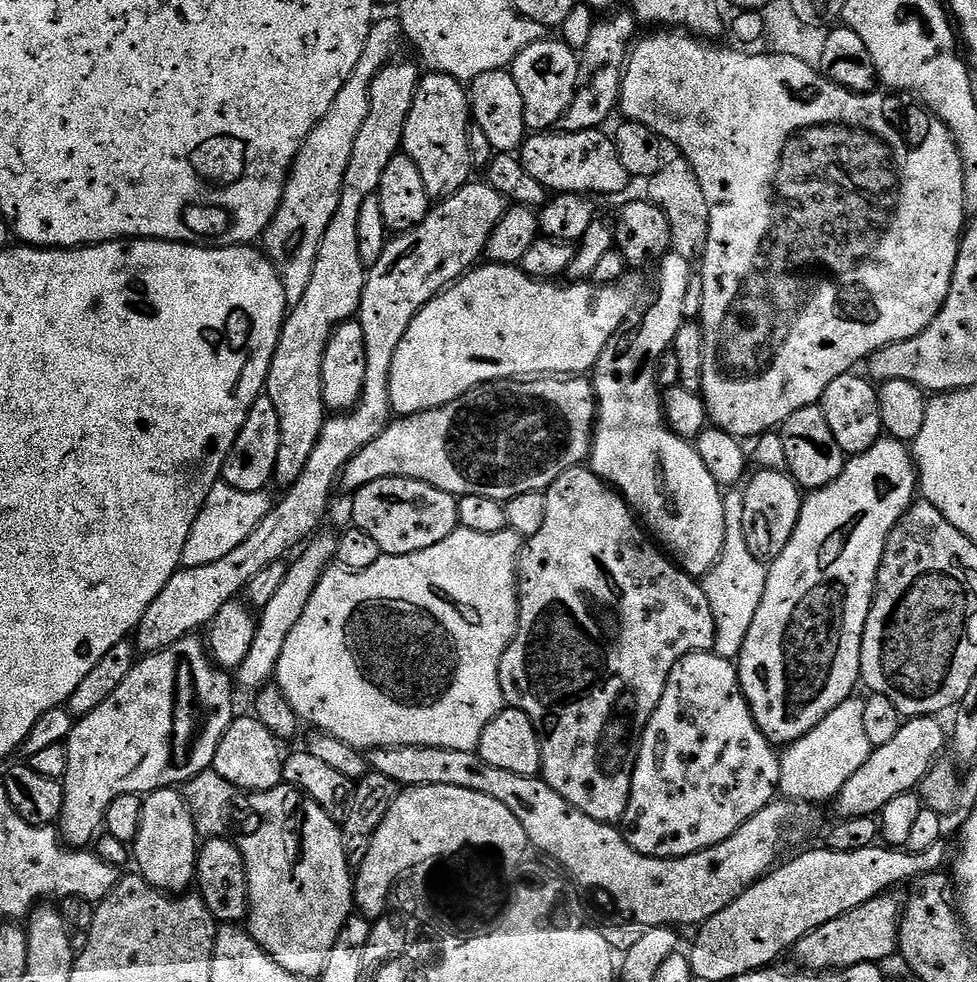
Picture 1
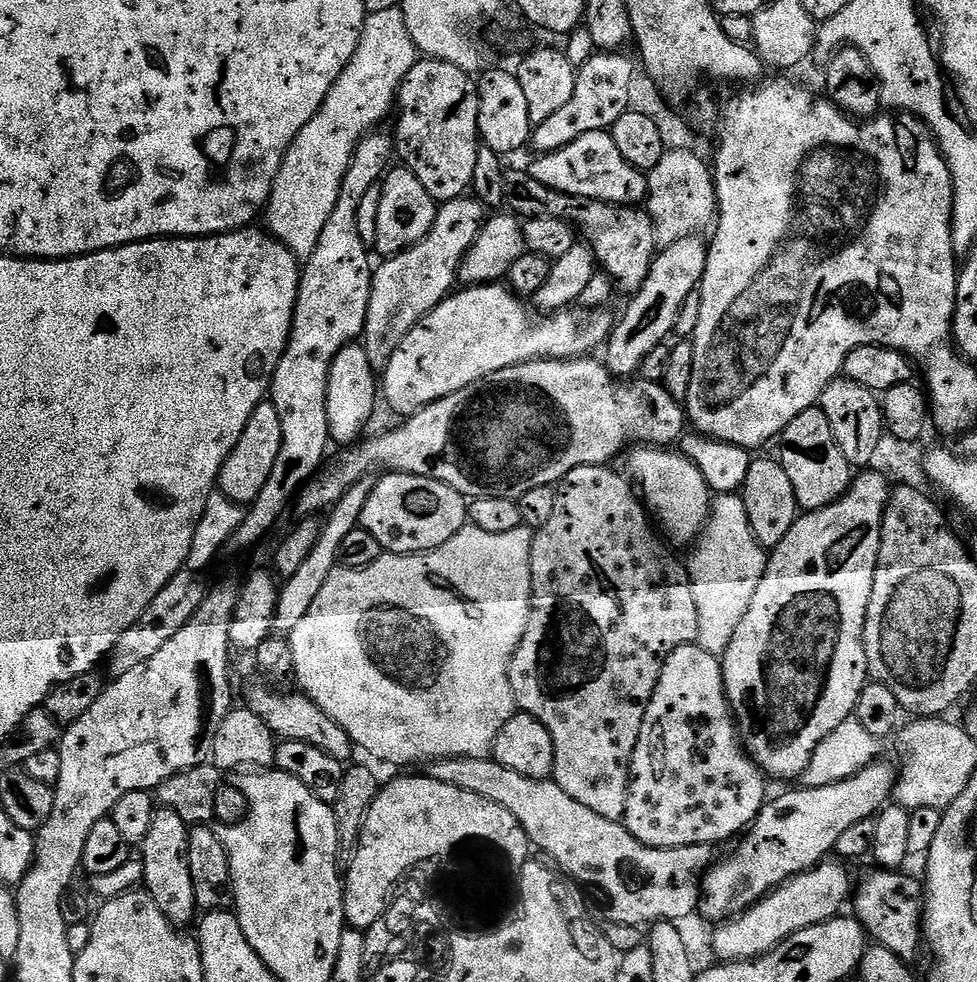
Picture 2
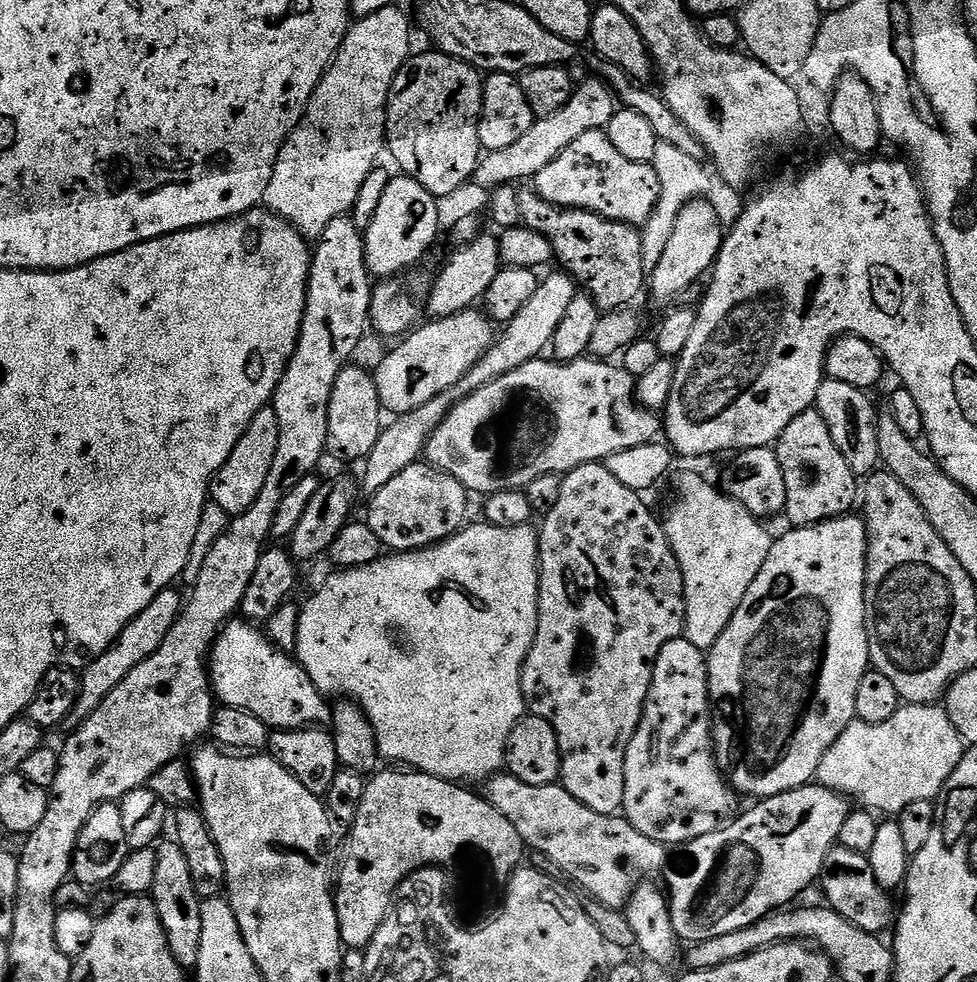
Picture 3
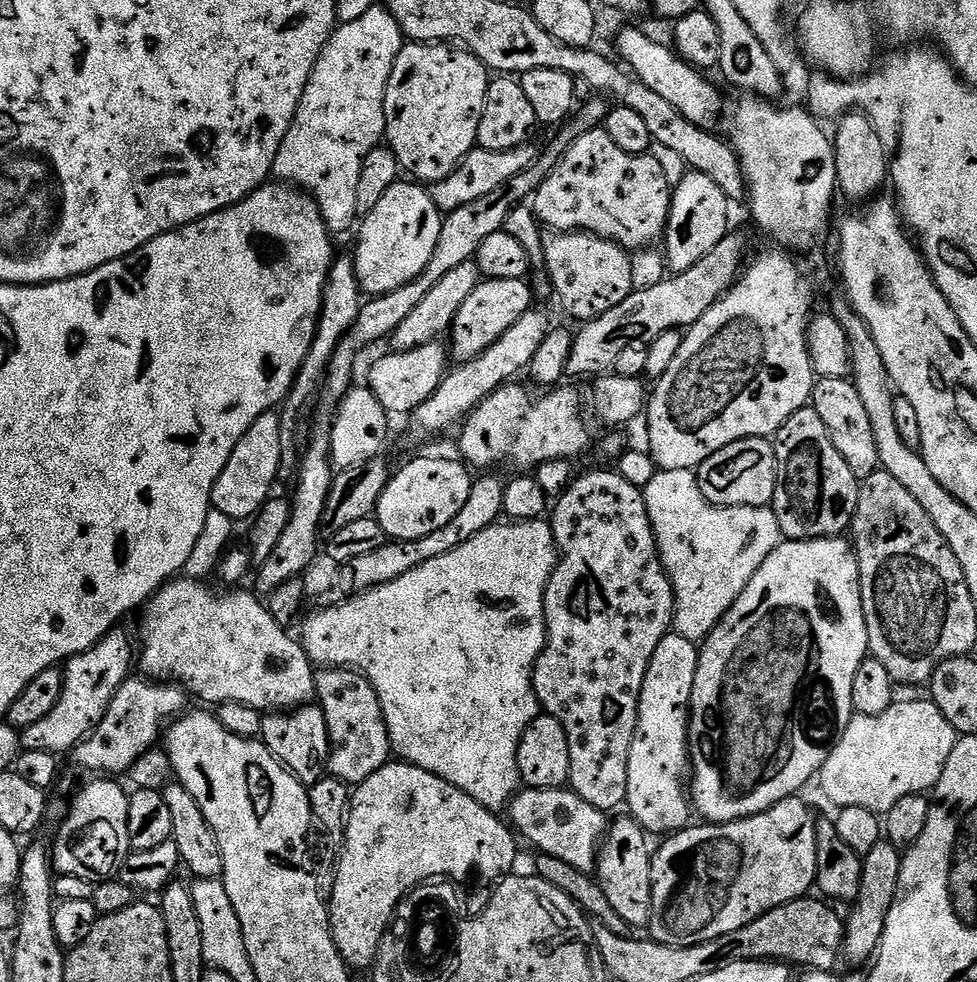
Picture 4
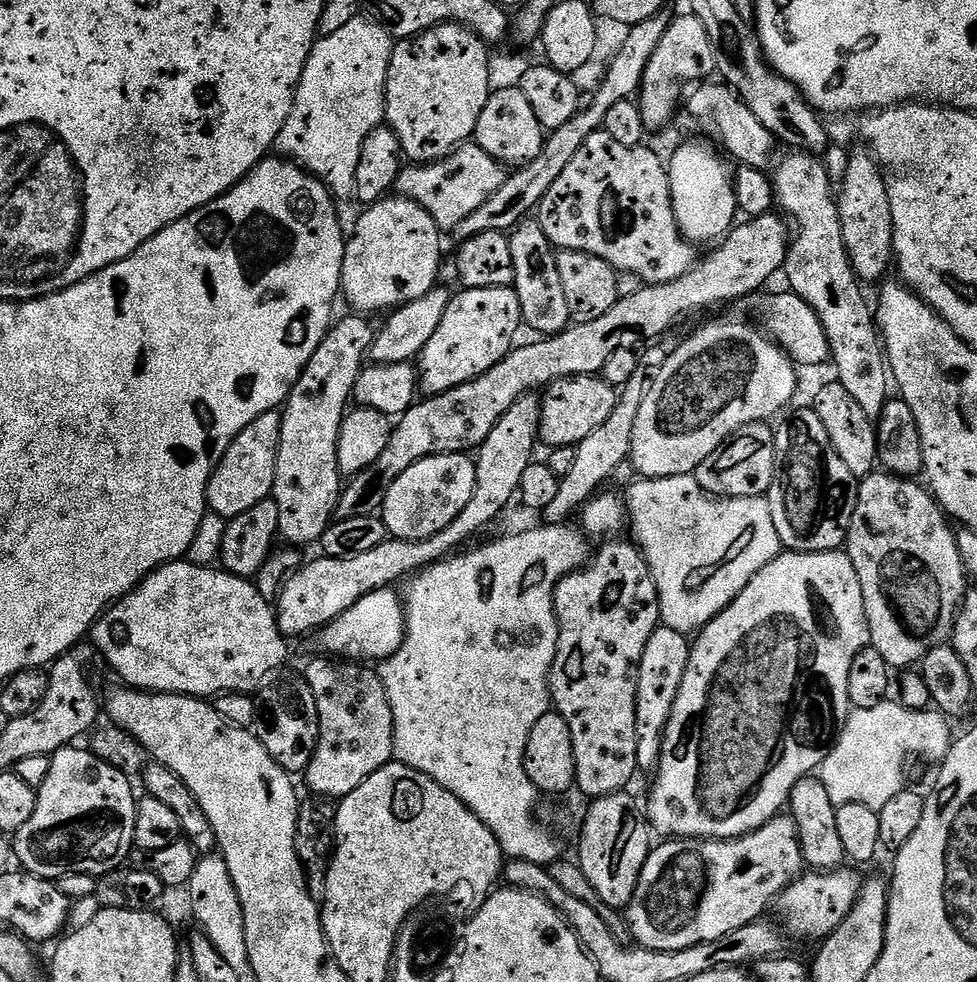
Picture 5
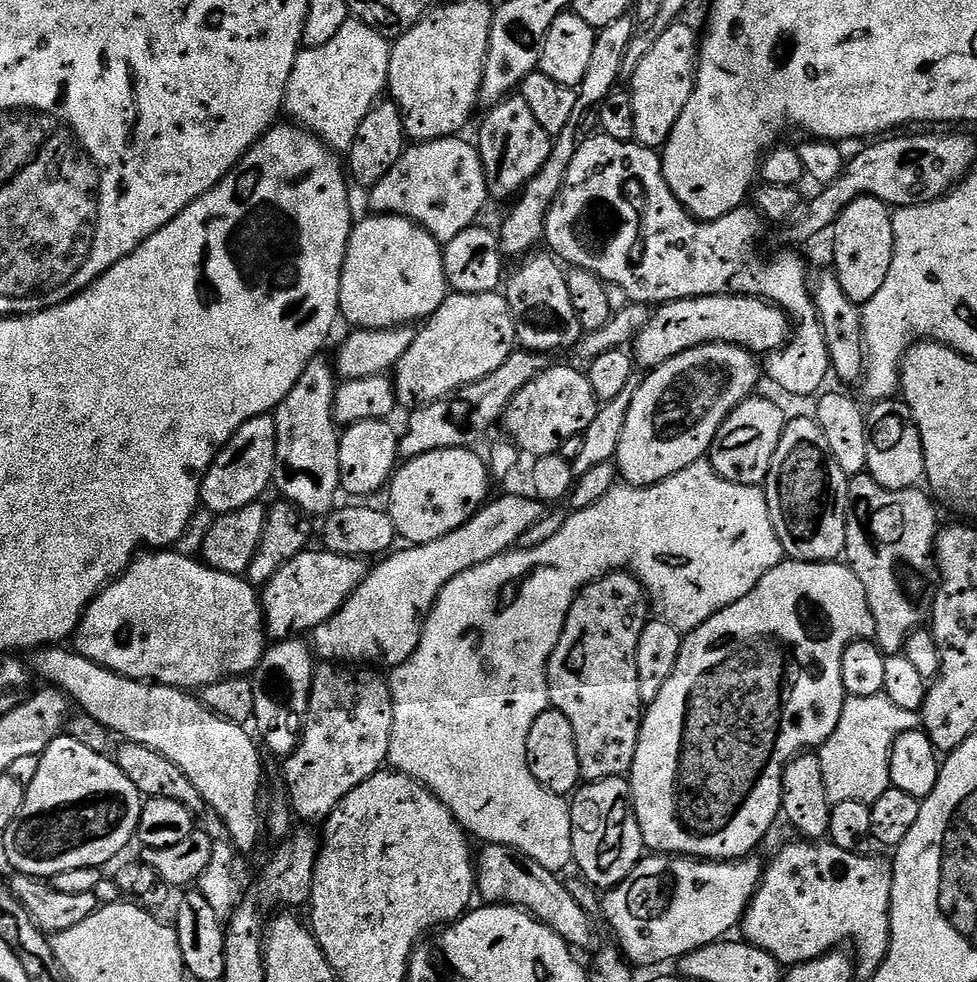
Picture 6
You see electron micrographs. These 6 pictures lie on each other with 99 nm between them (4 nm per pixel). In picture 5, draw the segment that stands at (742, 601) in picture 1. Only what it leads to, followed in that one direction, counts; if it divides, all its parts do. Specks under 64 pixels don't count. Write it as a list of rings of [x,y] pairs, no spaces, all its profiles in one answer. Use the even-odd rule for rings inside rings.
[[[695,475],[654,478],[653,480],[640,478],[637,481],[637,484],[630,485],[628,492],[626,491],[626,516],[630,521],[630,528],[632,524],[631,539],[643,552],[652,571],[652,577],[660,595],[661,625],[670,630],[678,630],[683,636],[691,637],[693,634],[699,633],[700,629],[705,628],[718,614],[722,614],[722,610],[726,610],[726,606],[730,606],[730,602],[734,602],[734,598],[738,598],[738,594],[742,594],[742,590],[746,590],[746,586],[754,578],[754,574],[758,574],[758,570],[765,568],[775,556],[780,555],[782,545],[778,538],[778,530],[774,530],[774,518],[770,518],[770,506],[764,496],[743,496],[742,498],[709,496],[702,490],[702,486],[698,486]]]

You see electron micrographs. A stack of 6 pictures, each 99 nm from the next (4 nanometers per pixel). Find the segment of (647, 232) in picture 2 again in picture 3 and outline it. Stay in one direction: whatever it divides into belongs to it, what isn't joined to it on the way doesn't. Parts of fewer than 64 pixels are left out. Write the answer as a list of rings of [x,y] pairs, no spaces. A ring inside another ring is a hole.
[[[531,187],[517,191],[520,224],[545,236],[559,267],[607,314],[627,309],[646,288],[639,227],[602,218],[596,212],[560,208],[542,199]]]

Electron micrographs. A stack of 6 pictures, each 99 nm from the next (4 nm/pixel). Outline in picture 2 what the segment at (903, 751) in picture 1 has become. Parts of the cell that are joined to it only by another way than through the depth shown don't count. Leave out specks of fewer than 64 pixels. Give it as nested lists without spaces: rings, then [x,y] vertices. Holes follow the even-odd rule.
[[[870,763],[858,774],[837,784],[821,788],[800,786],[797,787],[797,792],[784,792],[777,800],[769,799],[764,809],[757,814],[756,823],[743,833],[739,841],[740,849],[730,853],[725,860],[717,859],[704,873],[699,915],[704,915],[708,920],[716,920],[715,922],[729,921],[733,917],[741,916],[748,908],[755,906],[780,885],[820,864],[827,857],[824,855],[835,849],[838,837],[849,826],[854,826],[854,822],[873,819],[893,799],[896,791],[897,769],[880,763]]]

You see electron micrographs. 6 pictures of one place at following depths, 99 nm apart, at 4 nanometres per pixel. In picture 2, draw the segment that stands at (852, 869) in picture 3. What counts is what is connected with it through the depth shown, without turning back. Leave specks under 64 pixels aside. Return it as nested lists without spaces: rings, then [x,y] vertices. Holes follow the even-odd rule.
[[[875,870],[860,885],[854,888],[854,915],[864,927],[865,933],[879,947],[898,954],[906,962],[922,952],[922,921],[924,918],[924,901],[922,884],[904,870]]]

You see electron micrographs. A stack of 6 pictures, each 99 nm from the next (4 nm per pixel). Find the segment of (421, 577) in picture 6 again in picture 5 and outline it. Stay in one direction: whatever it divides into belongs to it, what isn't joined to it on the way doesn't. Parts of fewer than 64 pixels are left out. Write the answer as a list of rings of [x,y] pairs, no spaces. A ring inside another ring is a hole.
[[[395,587],[374,590],[319,629],[320,644],[328,651],[325,653],[348,662],[383,662],[393,656],[402,646],[408,625],[405,601],[396,591]]]

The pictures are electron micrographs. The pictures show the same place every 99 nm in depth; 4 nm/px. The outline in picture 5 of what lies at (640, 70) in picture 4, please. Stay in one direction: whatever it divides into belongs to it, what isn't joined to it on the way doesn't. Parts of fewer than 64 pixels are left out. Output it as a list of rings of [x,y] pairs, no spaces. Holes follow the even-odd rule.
[[[723,82],[697,83],[687,93],[686,108],[687,104],[689,114],[708,124],[709,130],[724,143],[723,151],[729,157],[732,155],[737,160],[737,165],[761,170],[773,167],[772,155],[775,154],[776,148],[778,149],[776,137],[770,134],[770,130],[766,130],[766,126],[762,126],[762,122],[758,122],[758,118],[754,118],[754,110],[750,110],[750,106],[746,106],[746,102],[742,102],[729,85]]]

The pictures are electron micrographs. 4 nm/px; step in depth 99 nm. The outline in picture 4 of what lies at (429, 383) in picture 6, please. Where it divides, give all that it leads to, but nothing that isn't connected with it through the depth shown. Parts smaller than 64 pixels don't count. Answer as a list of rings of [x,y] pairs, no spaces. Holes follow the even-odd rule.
[[[481,279],[474,294],[470,294],[470,298],[466,298],[466,302],[462,302],[462,310],[458,310],[452,323],[450,329],[450,337],[452,336],[451,359],[466,364],[478,358],[488,347],[498,342],[533,307],[532,300],[534,301],[534,288],[527,279]]]

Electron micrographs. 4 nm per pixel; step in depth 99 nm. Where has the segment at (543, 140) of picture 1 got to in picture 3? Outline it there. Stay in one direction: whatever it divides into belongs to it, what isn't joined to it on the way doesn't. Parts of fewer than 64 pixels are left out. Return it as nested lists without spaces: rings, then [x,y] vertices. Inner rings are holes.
[[[604,130],[582,134],[582,138],[566,146],[550,166],[534,177],[534,191],[560,208],[596,212],[607,220],[633,226],[642,226],[654,214],[660,192],[658,176],[651,164],[622,158]]]

